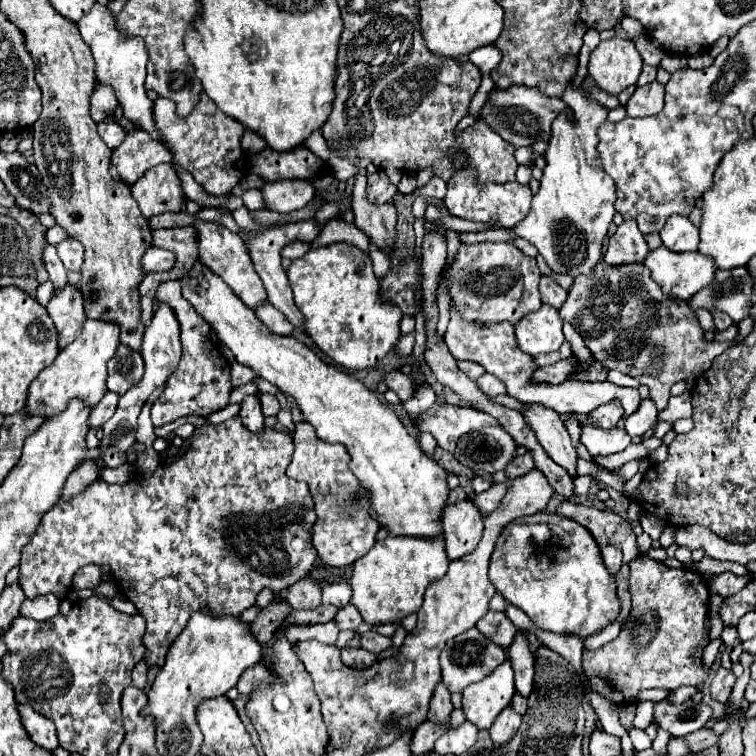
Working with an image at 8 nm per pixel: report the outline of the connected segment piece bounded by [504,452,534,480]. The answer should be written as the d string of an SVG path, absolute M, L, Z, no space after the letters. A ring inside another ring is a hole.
M526 452L526 454L522 454L522 456L516 456L516 458L512 460L512 464L508 464L508 468L506 468L504 472L506 472L508 478L512 480L512 478L518 478L518 476L530 472L532 468L534 468L532 452Z

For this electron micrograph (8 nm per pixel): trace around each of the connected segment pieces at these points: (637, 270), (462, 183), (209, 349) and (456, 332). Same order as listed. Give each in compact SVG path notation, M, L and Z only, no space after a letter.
M600 262L592 276L574 278L568 298L558 312L560 318L572 324L584 338L594 360L604 364L604 368L634 376L640 384L648 386L650 400L656 404L658 412L668 406L670 388L676 382L686 380L688 376L698 378L712 366L712 360L718 354L738 344L738 340L714 340L706 344L698 318L688 304L664 296L662 288L642 264L608 266Z
M456 172L452 180L448 182L448 194L446 194L446 208L450 214L462 214L464 220L478 220L478 222L492 222L500 228L510 228L524 220L524 216L530 210L532 190L528 186L522 186L520 182L508 182L508 184L476 184L476 176L472 172Z
M164 282L156 290L156 298L168 302L174 308L174 314L180 322L180 340L182 340L182 358L176 372L168 378L162 396L152 404L152 424L162 426L174 422L182 416L208 416L216 410L222 410L228 404L228 396L232 392L230 386L230 364L220 356L216 344L208 338L210 326L202 320L202 316L188 304L180 294L178 282Z
M452 310L452 318L446 330L446 346L450 350L450 354L456 360L470 360L470 362L478 362L486 368L488 374L500 378L506 384L506 392L510 396L514 396L516 400L530 404L544 404L552 410L556 410L558 414L566 414L566 412L578 412L578 414L588 414L594 408L598 408L604 402L610 402L612 398L618 398L622 402L624 410L624 420L633 414L640 405L640 396L636 388L622 388L610 382L580 382L576 378L568 378L564 380L564 384L540 384L532 380L532 374L538 370L536 362L532 356L524 354L518 348L516 336L514 336L514 326L504 322L504 324L494 324L494 326L480 326L480 324L468 324L464 320L460 320L460 316Z

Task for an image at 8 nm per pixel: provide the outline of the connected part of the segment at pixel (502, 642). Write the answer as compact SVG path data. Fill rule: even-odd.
M488 610L486 616L480 618L480 622L476 624L476 628L486 636L490 638L494 644L502 646L502 648L508 648L514 634L516 634L516 628L514 624L506 618L504 612L492 612Z

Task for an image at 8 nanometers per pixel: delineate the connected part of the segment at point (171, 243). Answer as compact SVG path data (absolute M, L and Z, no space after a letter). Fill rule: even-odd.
M196 226L153 230L152 245L171 250L176 254L176 263L172 270L180 270L180 276L184 276L198 260Z

